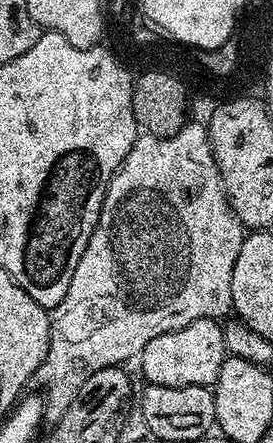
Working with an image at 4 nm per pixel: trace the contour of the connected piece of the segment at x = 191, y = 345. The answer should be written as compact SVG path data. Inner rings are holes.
M201 319L192 321L192 325L184 325L184 329L176 329L172 333L152 337L152 341L144 345L140 356L145 382L169 387L187 387L188 385L210 387L213 385L218 379L220 365L228 358L226 335L222 332L222 326L219 320Z

